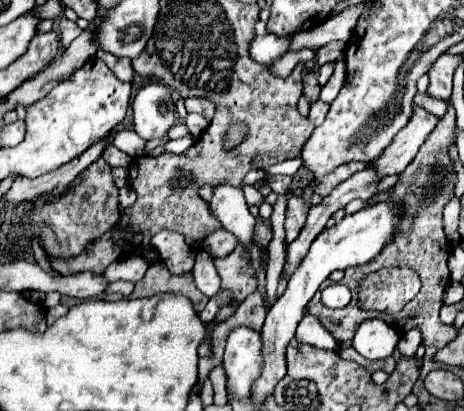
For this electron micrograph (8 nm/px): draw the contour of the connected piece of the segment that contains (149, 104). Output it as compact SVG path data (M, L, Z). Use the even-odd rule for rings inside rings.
M148 83L142 87L134 97L132 109L134 131L146 141L168 139L168 131L178 119L170 89L162 83Z

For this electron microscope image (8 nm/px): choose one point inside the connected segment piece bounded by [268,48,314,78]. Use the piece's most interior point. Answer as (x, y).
(283, 67)

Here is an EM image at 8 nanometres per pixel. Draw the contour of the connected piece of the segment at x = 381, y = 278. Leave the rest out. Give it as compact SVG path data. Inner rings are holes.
M380 269L360 285L364 309L398 313L420 291L420 277L412 269Z

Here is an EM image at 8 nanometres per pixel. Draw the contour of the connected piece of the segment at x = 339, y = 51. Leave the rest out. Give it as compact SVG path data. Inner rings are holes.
M331 41L318 50L317 63L321 66L324 63L332 62L344 55L347 43L343 41Z

